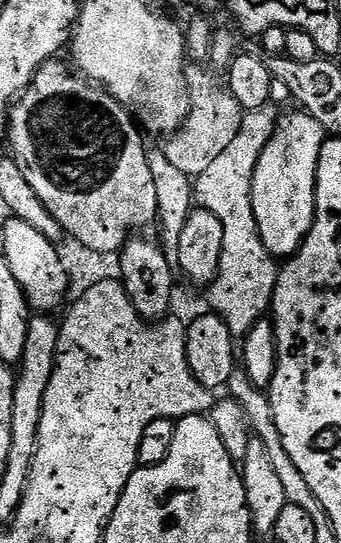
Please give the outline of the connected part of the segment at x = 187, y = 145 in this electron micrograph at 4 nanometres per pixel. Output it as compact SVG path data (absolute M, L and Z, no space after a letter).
M190 70L189 81L189 116L176 135L168 140L165 147L164 162L175 165L178 175L196 177L202 175L218 157L223 149L235 141L235 133L239 133L243 114L239 101L229 92L228 86L216 83L205 71Z

